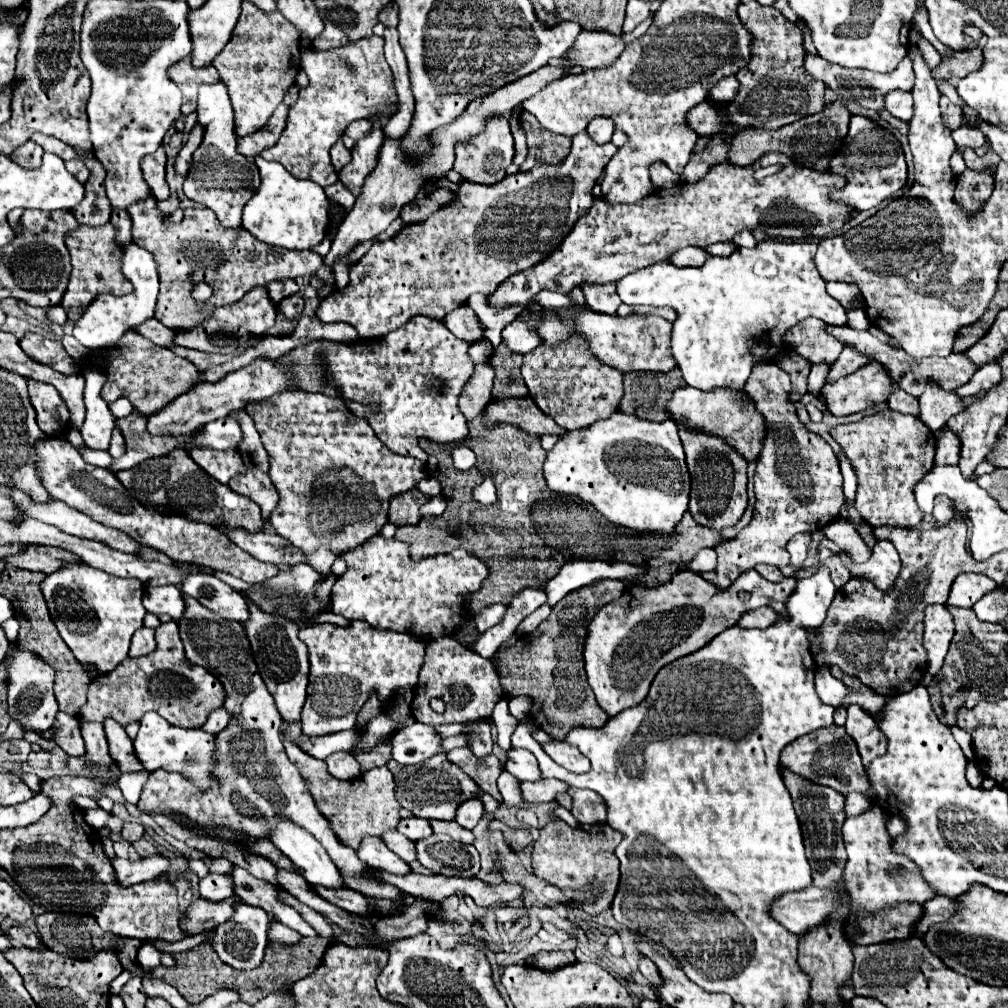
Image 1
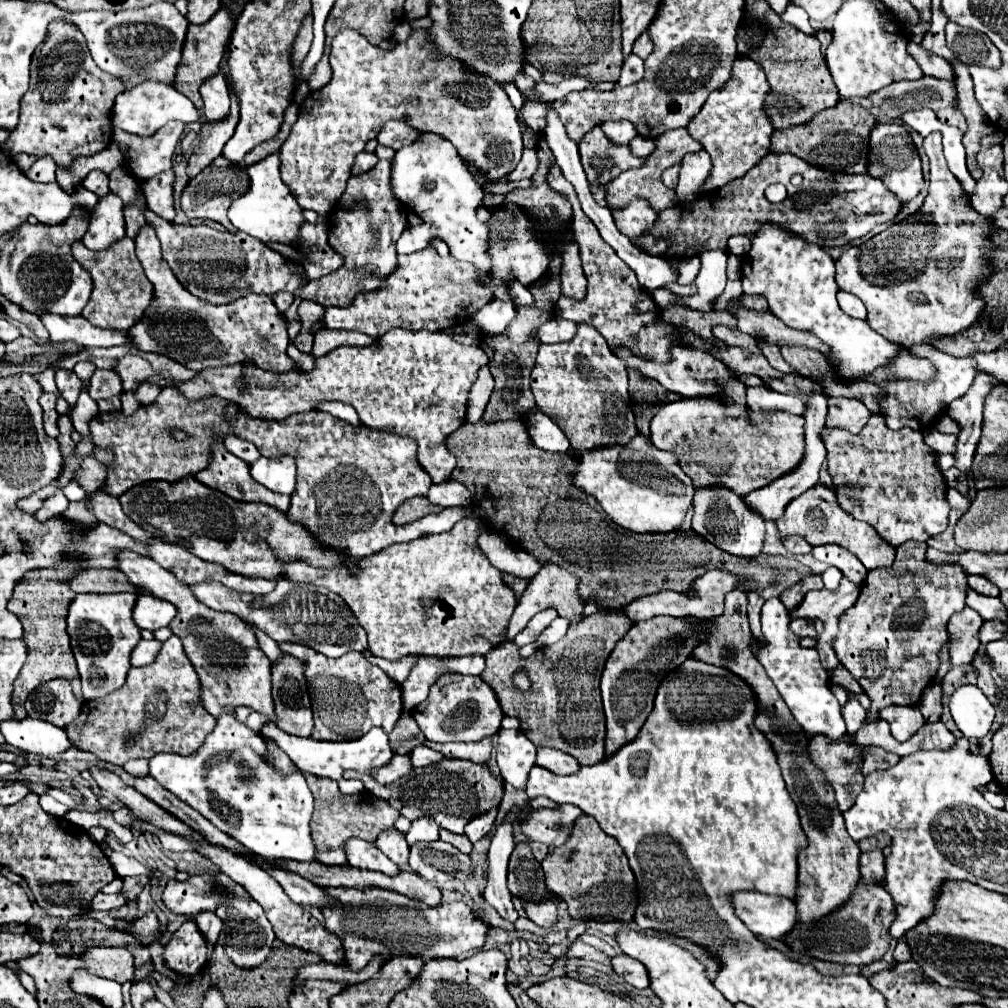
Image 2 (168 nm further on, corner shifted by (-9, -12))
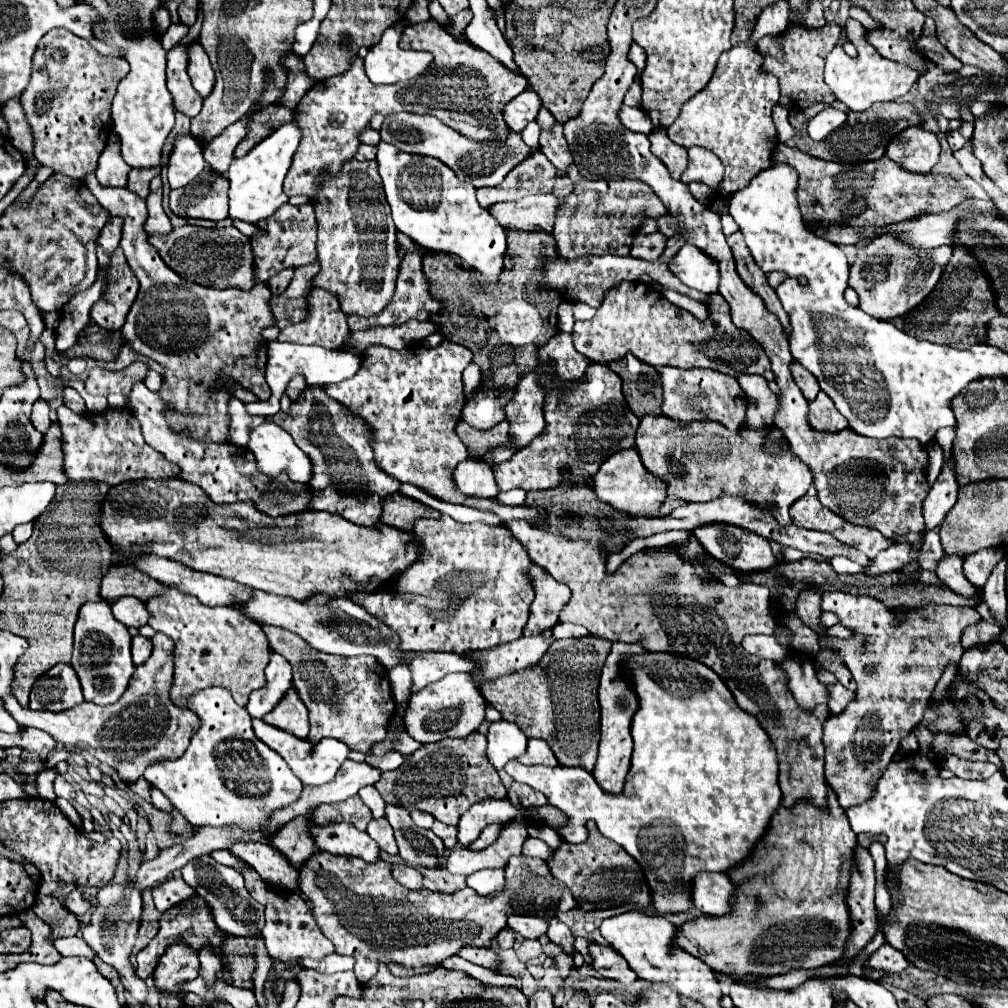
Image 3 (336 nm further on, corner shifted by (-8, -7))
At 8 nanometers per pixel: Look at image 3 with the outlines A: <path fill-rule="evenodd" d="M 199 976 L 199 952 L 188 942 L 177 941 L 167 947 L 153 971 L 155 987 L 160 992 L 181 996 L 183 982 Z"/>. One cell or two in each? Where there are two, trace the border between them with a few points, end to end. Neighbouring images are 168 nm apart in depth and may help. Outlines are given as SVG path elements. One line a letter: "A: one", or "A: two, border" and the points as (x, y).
A: one

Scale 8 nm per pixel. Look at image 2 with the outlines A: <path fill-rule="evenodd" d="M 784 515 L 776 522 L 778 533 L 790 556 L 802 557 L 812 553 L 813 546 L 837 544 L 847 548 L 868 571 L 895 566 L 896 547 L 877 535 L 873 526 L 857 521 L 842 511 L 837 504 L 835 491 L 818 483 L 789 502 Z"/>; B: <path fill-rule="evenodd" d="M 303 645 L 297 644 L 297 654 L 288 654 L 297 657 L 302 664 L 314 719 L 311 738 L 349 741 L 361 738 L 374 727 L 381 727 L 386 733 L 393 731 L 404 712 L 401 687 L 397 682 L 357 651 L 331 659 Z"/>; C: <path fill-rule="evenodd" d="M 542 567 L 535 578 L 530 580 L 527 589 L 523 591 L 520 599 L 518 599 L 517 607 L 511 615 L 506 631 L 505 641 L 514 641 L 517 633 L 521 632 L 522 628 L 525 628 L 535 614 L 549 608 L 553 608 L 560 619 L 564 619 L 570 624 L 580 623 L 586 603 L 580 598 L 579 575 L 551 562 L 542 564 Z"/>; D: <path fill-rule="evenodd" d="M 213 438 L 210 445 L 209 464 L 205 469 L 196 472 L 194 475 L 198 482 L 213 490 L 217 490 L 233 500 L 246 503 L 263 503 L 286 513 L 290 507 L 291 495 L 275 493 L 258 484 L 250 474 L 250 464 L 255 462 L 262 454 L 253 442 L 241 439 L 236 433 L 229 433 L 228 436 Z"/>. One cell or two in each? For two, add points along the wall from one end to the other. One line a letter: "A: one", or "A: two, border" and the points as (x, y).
A: two, border (781, 538), (787, 533), (796, 532), (812, 546)
B: one
C: one
D: two, border (222, 437), (224, 446), (249, 465)

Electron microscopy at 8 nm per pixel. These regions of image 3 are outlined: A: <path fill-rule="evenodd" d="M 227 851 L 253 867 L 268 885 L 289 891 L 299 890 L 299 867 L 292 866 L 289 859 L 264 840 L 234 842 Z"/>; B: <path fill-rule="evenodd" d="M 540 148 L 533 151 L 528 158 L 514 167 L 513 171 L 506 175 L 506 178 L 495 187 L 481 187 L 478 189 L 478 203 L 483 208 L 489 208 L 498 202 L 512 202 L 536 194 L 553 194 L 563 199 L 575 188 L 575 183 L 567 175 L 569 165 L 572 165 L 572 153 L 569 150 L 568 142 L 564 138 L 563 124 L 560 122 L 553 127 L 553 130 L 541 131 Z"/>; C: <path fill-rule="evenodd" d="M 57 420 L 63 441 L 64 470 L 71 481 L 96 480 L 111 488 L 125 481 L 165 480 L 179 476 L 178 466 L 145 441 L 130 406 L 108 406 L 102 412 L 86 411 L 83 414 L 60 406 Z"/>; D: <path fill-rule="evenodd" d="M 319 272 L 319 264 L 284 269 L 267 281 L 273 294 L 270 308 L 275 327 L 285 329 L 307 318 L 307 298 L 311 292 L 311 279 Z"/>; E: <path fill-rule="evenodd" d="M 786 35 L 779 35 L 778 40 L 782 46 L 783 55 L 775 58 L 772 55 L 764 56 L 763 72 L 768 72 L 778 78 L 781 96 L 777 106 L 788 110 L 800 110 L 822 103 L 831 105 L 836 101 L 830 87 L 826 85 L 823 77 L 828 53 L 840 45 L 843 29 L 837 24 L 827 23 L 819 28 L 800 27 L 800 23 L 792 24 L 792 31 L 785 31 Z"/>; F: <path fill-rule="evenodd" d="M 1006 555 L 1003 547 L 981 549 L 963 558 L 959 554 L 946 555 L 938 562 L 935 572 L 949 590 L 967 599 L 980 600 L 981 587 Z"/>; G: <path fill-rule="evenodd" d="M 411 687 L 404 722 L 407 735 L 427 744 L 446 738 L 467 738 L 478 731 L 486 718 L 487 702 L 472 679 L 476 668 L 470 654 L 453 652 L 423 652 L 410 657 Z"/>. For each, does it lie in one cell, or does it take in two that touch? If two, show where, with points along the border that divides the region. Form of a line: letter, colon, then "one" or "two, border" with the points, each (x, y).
A: one
B: two, border (538, 150), (560, 175), (566, 175)
C: one
D: two, border (294, 269), (286, 288), (280, 294), (273, 296)
E: one
F: two, border (963, 558), (962, 570), (964, 576), (980, 588)
G: two, border (471, 675), (463, 671), (447, 673), (423, 689), (411, 694)

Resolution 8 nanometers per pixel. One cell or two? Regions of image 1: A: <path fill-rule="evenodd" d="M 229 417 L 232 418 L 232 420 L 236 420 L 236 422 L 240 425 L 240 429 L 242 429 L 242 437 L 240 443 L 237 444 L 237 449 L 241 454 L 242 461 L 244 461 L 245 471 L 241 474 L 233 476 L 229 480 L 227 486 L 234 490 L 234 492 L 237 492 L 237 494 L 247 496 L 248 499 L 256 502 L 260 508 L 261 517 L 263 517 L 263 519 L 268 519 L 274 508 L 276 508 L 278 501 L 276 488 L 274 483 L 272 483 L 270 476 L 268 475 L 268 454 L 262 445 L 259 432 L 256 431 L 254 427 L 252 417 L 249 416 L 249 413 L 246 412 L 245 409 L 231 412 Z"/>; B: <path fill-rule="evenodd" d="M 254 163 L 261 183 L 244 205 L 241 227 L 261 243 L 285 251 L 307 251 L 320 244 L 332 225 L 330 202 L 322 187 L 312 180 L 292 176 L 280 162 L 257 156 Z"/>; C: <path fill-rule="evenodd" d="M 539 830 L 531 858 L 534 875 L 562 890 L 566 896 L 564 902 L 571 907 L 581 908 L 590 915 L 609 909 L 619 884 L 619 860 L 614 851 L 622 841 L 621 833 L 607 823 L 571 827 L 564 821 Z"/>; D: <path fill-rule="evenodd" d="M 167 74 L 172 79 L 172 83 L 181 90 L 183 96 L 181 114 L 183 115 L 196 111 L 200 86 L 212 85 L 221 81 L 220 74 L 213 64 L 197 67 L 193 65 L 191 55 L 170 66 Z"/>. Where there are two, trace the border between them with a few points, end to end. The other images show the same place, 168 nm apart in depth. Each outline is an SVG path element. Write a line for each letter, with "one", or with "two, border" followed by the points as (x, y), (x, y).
A: one
B: one
C: one
D: one

